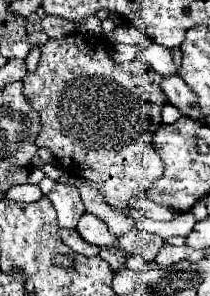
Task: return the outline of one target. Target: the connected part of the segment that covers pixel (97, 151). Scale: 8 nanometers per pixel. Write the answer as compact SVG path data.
M70 34L60 40L48 40L42 46L38 70L22 78L24 94L42 120L42 132L36 138L36 146L50 148L68 174L82 174L84 178L96 182L110 206L116 210L128 208L134 198L148 194L150 184L156 182L164 170L152 144L152 134L154 128L162 124L160 110L166 102L166 94L160 90L160 80L162 76L142 60L124 64L112 62L102 36Z

